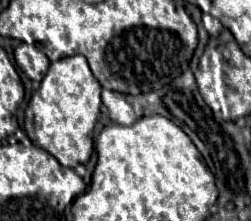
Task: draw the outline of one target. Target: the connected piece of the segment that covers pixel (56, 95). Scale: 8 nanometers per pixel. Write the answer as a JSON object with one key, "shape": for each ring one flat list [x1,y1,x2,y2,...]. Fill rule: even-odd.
{"shape":[[69,56,53,62,41,80,39,90,25,110,25,132,31,142,59,160,61,166,85,164,93,152,93,130,101,108,101,86,91,74,87,58]]}

